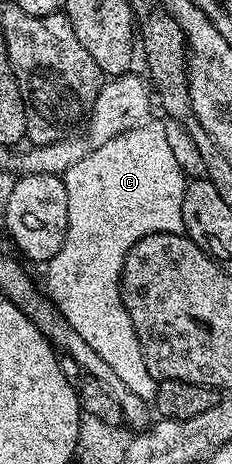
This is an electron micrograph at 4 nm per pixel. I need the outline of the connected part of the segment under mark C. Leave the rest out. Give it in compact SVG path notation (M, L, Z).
M142 122L136 128L127 130L111 142L99 146L89 153L75 166L71 166L63 174L65 189L67 190L67 238L55 254L55 258L47 261L49 268L49 284L53 287L51 303L57 309L61 319L66 320L111 366L115 378L131 390L131 394L139 394L147 402L156 401L158 380L153 377L151 370L147 370L145 355L141 349L139 338L135 334L135 326L121 300L121 271L125 265L125 256L143 238L153 234L184 233L183 226L183 194L187 176L181 173L181 164L177 161L177 152L165 133L161 124Z

